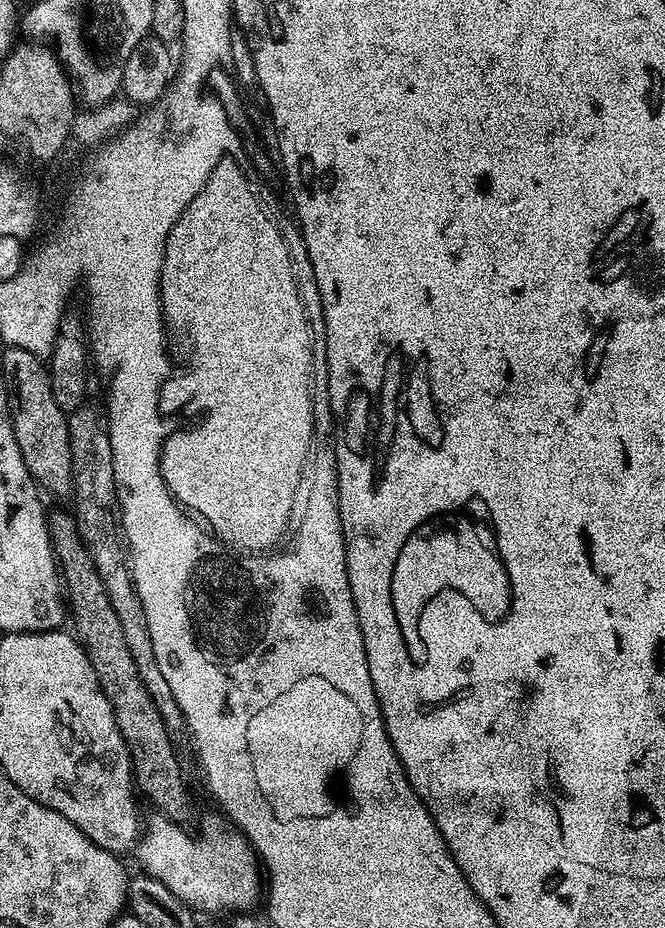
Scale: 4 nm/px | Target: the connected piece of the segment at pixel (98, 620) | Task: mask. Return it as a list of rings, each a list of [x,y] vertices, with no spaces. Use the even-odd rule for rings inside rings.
[[[71,511],[47,513],[48,537],[52,543],[52,554],[56,557],[58,575],[62,581],[63,591],[66,593],[67,603],[70,605],[70,624],[74,629],[74,635],[84,647],[84,652],[92,664],[94,674],[98,678],[100,688],[106,694],[106,698],[112,707],[112,713],[116,719],[118,730],[122,738],[128,744],[128,751],[132,754],[132,774],[137,789],[144,791],[144,796],[157,808],[165,819],[172,820],[175,824],[184,826],[192,816],[192,796],[188,793],[188,784],[180,773],[180,764],[176,761],[176,748],[168,737],[168,728],[140,677],[140,668],[136,665],[137,657],[127,645],[126,624],[120,621],[120,612],[114,606],[110,606],[110,598],[106,594],[106,586],[102,586],[102,578],[98,578],[98,570],[94,566],[94,560],[90,558],[86,546],[82,542],[80,532],[76,529],[76,518]]]

